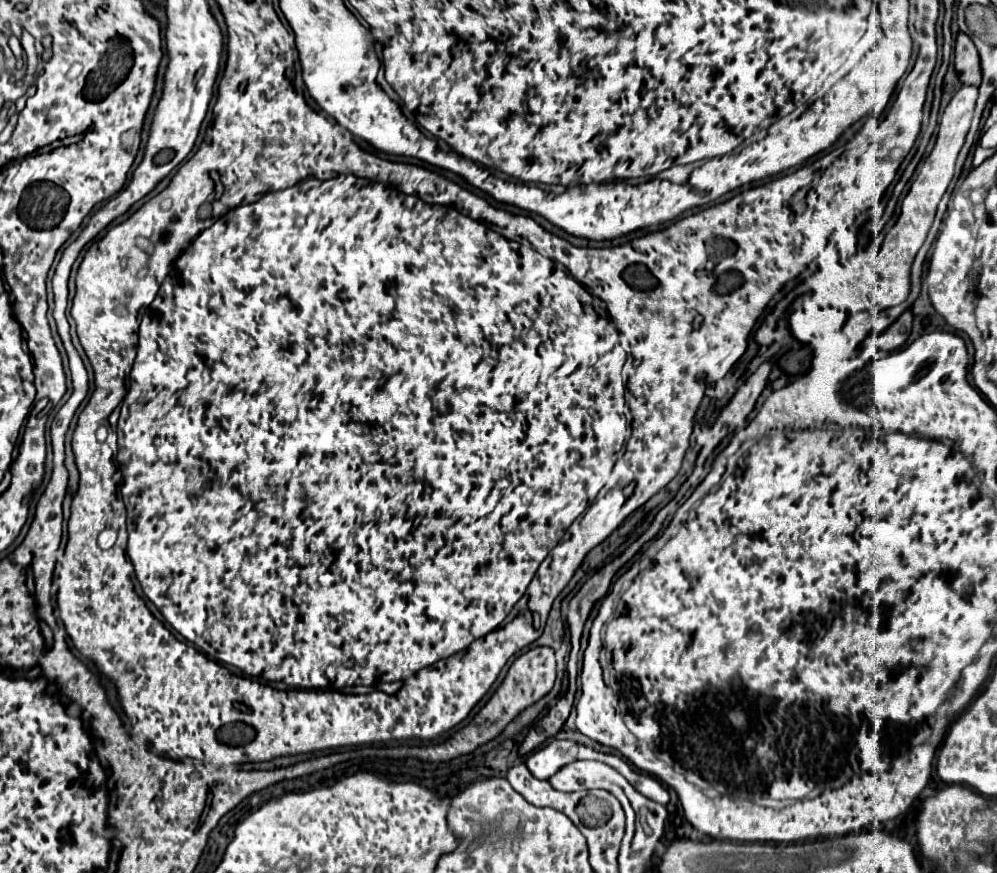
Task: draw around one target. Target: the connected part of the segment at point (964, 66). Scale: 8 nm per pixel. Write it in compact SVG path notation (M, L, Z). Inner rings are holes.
M959 32L955 44L955 70L963 84L973 84L973 86L981 84L981 66L977 58L977 48L971 42L971 38L963 32Z

